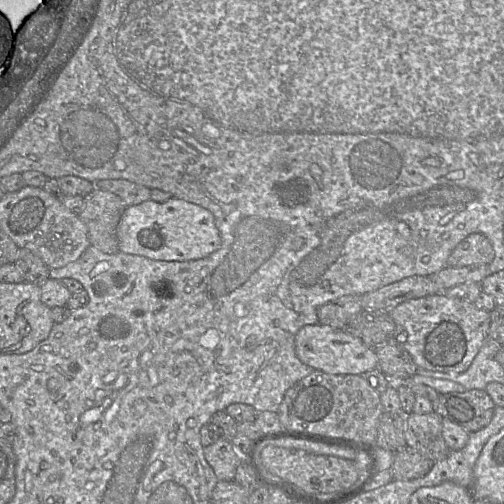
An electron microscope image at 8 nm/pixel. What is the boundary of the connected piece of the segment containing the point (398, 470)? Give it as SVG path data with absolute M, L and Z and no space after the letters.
M406 445L394 453L390 470L393 480L411 480L426 475L433 464L432 460Z

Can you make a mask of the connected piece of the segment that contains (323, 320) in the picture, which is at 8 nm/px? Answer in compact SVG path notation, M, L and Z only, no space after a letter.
M345 295L318 308L318 323L344 329L346 322L361 310L361 296Z

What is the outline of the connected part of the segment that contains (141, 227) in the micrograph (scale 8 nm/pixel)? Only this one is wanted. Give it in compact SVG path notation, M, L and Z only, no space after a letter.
M175 197L165 202L148 200L127 206L117 227L119 252L160 261L205 258L221 246L213 214L204 207Z

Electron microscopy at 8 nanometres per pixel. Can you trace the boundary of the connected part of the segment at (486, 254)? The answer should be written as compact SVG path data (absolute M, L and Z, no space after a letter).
M471 233L453 249L447 266L464 267L489 264L494 258L494 250L489 239L481 233Z

